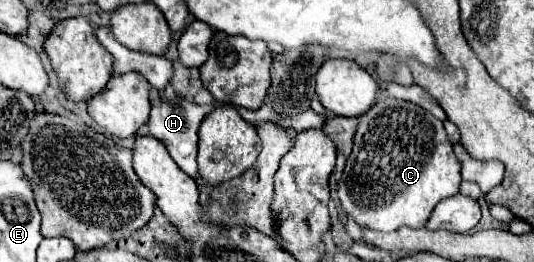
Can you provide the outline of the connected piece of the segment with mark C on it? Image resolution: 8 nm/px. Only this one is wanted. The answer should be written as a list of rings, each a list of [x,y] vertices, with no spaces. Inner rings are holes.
[[[383,95],[363,117],[353,137],[353,151],[347,159],[339,181],[339,199],[343,209],[361,225],[375,231],[395,231],[399,227],[425,227],[433,207],[451,195],[459,193],[461,163],[447,139],[443,123],[419,105]]]

